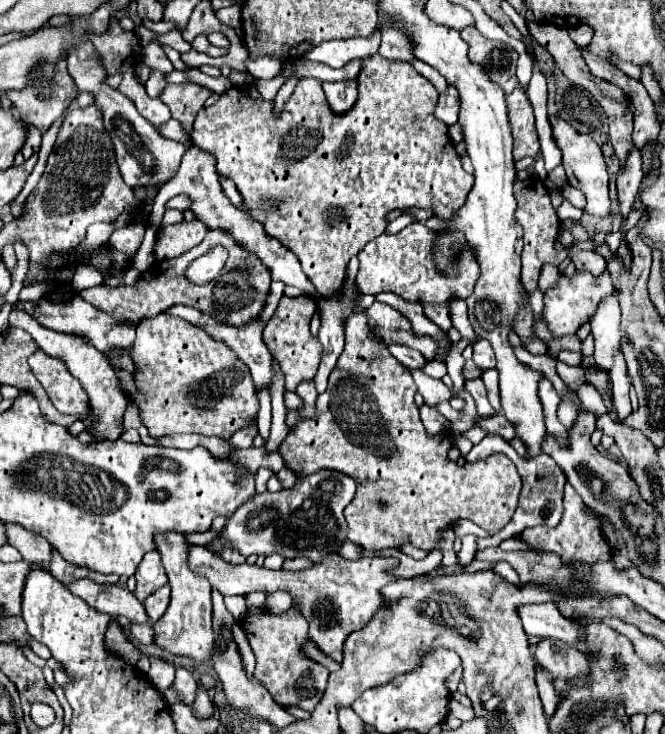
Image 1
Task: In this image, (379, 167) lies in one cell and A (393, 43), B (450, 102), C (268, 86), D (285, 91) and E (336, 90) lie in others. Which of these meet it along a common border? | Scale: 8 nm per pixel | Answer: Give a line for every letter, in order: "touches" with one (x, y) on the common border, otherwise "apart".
A: touches (392, 59)
B: touches (433, 111)
C: touches (261, 94)
D: touches (289, 96)
E: touches (329, 104)

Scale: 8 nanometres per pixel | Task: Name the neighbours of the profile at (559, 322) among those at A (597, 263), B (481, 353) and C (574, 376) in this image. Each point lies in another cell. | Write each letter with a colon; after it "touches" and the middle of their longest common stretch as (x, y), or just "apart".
A: touches (591, 272)
B: apart
C: apart

